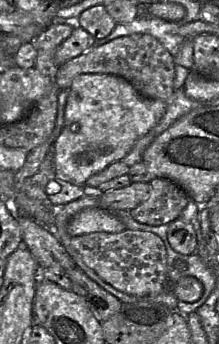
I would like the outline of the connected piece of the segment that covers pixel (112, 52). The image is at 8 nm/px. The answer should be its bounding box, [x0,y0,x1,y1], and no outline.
[54,34,175,101]

